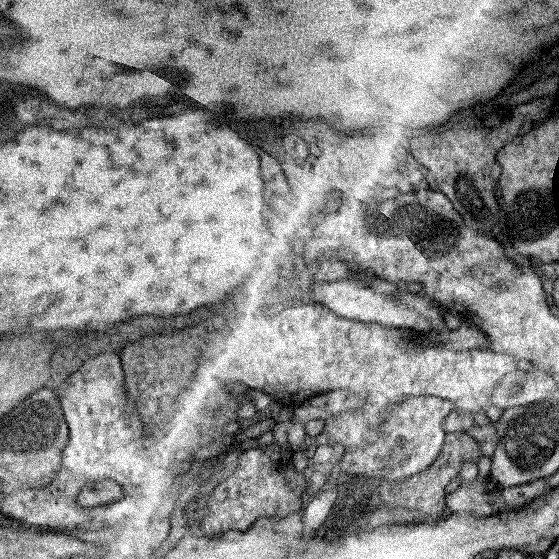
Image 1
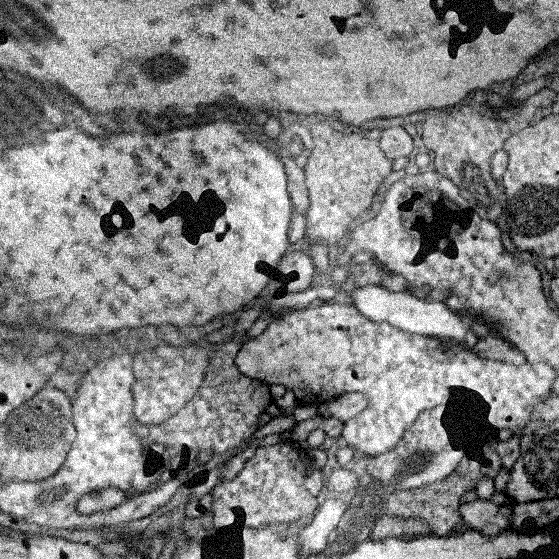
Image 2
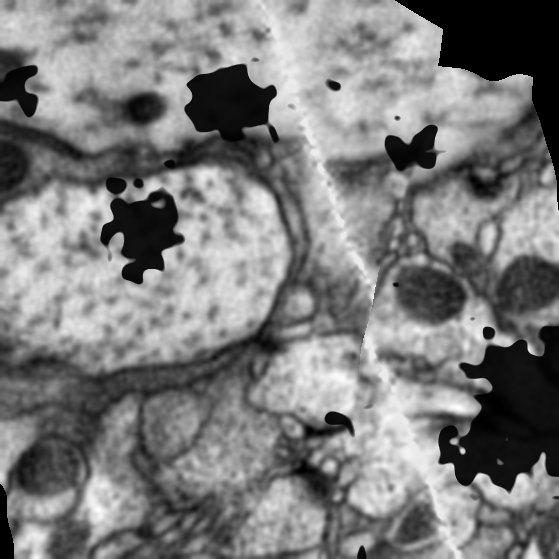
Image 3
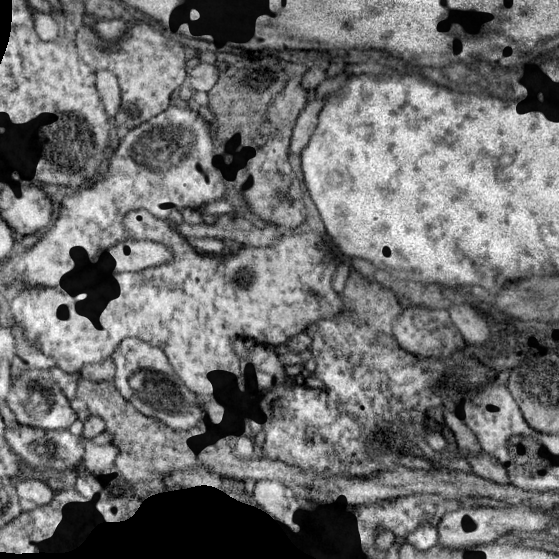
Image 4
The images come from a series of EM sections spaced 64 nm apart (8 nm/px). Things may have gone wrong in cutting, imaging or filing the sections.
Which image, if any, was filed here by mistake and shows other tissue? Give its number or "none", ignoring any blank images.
none

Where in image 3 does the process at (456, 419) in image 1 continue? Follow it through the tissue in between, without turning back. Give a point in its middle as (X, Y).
(490, 517)

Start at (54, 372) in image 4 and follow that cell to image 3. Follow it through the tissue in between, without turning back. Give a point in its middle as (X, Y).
(523, 528)

